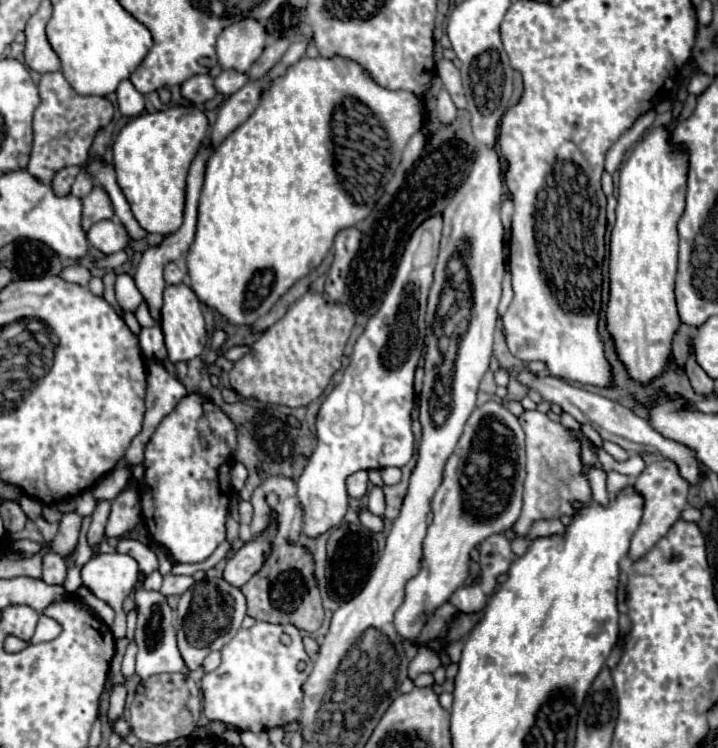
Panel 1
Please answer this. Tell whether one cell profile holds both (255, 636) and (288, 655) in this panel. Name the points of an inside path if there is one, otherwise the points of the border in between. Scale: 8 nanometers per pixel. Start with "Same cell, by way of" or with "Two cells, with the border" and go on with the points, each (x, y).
Same cell, by way of (268, 647)

